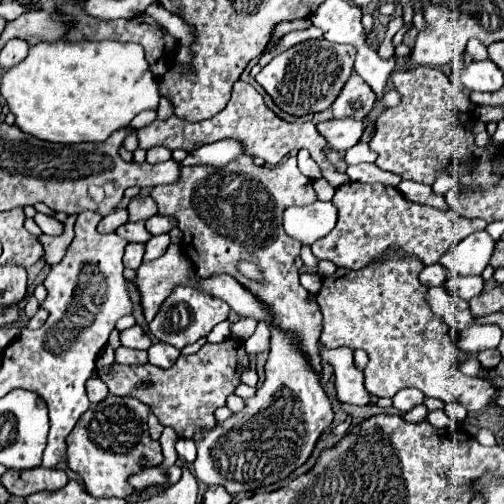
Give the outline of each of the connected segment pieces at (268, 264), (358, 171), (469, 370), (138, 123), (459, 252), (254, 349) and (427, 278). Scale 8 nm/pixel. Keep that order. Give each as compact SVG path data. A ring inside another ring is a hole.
M241 155L221 169L211 165L181 167L179 181L171 185L155 185L151 197L159 207L159 215L173 215L177 219L179 229L183 231L181 249L191 259L197 275L209 279L217 273L227 273L245 289L253 291L257 299L269 307L273 323L295 335L309 365L321 375L321 311L299 283L295 257L299 255L301 243L285 235L281 227L281 217L287 207L317 201L313 181L299 171L297 159L289 157L275 169L253 165L249 155ZM241 259L255 263L263 271L265 283L255 283L243 277L235 269L235 263Z
M359 163L359 165L349 165L347 175L351 181L361 183L382 183L387 186L397 187L401 183L399 175L381 171L375 163Z
M467 357L467 359L461 361L461 371L463 371L465 375L473 375L473 377L477 377L479 369L481 369L481 363L479 363L475 357Z
M155 109L143 111L140 114L138 114L131 121L131 123L129 123L128 127L139 129L139 127L143 127L143 125L147 125L149 121L153 121L155 117L157 117L157 113L155 113Z
M477 231L465 237L461 243L449 247L449 251L439 259L449 275L481 275L489 265L495 241L485 233Z
M259 321L255 333L245 341L245 349L249 355L257 355L263 351L269 351L269 341L271 341L271 331L265 321Z
M435 263L435 265L429 265L429 267L425 267L421 273L419 273L419 281L421 281L421 285L425 285L425 287L439 287L439 285L443 285L445 283L445 269L443 267L439 267L439 263Z

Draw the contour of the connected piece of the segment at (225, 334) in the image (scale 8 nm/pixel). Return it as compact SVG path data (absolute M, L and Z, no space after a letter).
M223 321L219 323L209 335L207 335L207 343L221 343L225 339L231 337L231 323L229 321Z

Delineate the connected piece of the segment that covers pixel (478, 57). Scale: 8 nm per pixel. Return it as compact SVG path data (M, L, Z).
M470 39L466 45L465 51L471 55L474 61L482 61L488 58L487 47L477 39Z

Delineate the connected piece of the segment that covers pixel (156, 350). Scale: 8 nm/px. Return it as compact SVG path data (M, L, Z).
M155 343L149 347L149 363L157 365L161 369L169 369L179 357L179 351L167 343Z

